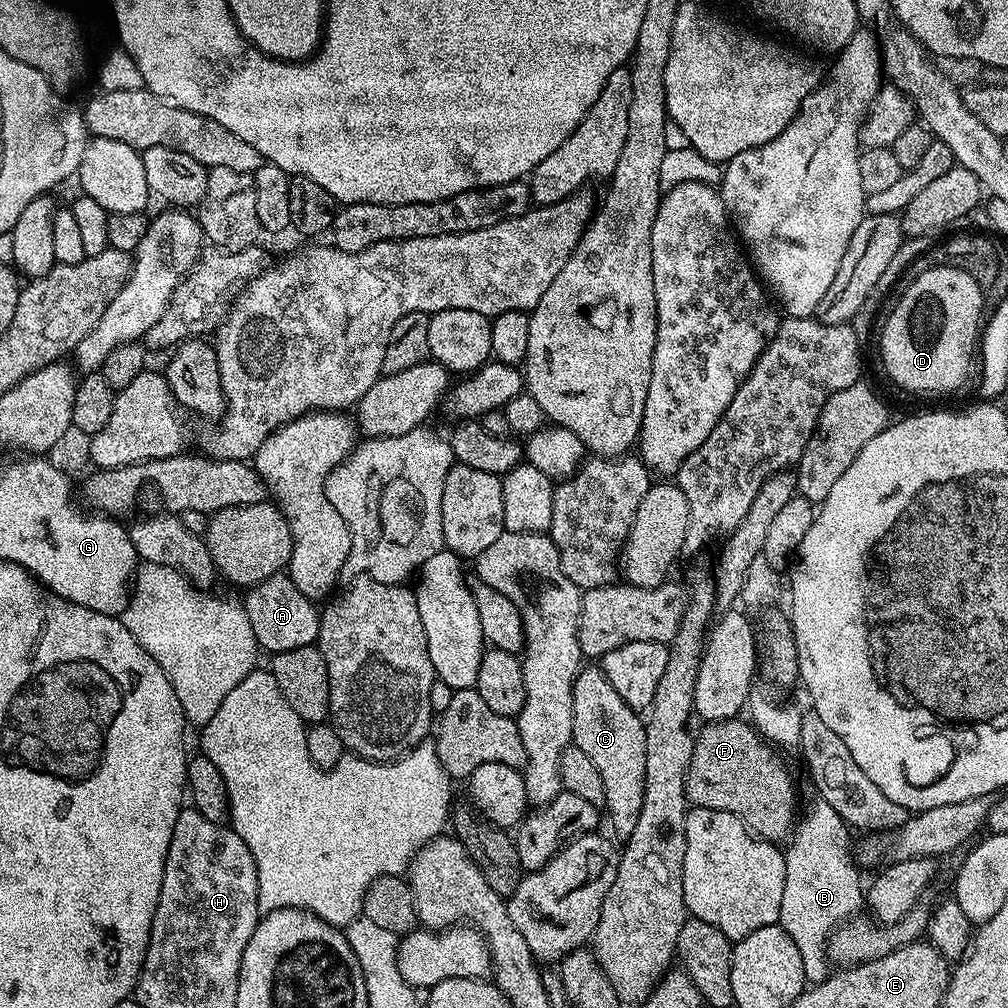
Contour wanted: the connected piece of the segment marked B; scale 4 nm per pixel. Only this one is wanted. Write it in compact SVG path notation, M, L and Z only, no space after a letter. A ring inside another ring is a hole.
M815 797L809 806L806 816L801 817L795 829L789 848L785 849L786 883L782 892L782 909L779 911L780 927L782 927L794 944L798 946L798 954L802 954L802 970L804 979L809 985L820 984L830 975L828 954L828 939L844 921L853 917L859 907L864 904L864 884L858 878L858 870L850 856L849 825L840 818L830 804L821 797Z

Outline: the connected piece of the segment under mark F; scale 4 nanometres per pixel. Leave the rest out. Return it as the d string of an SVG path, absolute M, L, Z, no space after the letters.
M744 718L708 722L703 727L695 737L692 761L686 770L684 793L689 805L734 814L762 840L787 841L798 820L796 788L768 740Z

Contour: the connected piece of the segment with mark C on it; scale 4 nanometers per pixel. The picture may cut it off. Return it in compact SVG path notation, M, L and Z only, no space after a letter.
M598 666L581 667L580 673L576 675L572 693L574 694L572 744L578 750L582 750L582 754L587 754L590 762L594 762L598 775L602 778L603 807L606 809L606 820L612 823L613 830L620 835L620 838L626 838L630 834L634 834L634 826L638 826L638 814L642 814L642 798L646 782L645 721L637 709L626 706L626 702L622 702L618 690L614 690L614 686L610 686L606 674Z

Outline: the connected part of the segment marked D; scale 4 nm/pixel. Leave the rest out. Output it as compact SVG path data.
M931 268L926 270L926 274L922 274L911 284L905 292L899 293L896 305L892 308L892 313L884 320L884 329L880 332L880 360L884 363L884 372L897 384L900 388L905 388L908 392L952 392L955 388L960 388L964 384L964 379L968 376L968 371L974 368L974 353L978 348L978 337L982 331L982 317L980 315L986 312L984 295L978 290L978 282L974 282L974 278L970 278L970 274L966 274L957 268Z

